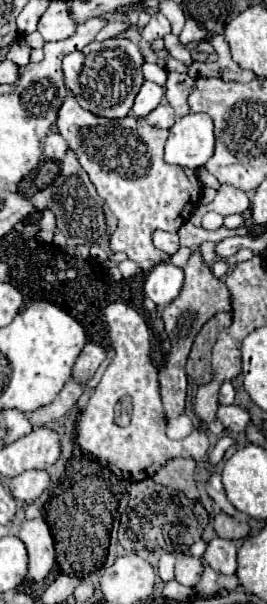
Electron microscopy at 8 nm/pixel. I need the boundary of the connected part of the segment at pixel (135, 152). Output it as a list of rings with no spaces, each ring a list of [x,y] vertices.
[[[68,96],[62,104],[56,126],[118,220],[116,232],[110,236],[110,250],[124,252],[144,272],[160,262],[168,262],[170,256],[154,248],[150,234],[156,228],[178,230],[190,218],[202,190],[192,170],[164,162],[168,130],[148,126],[146,118],[134,118],[132,114],[124,118],[100,118],[84,110],[74,96]]]

